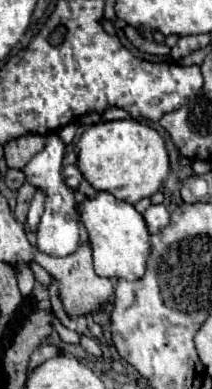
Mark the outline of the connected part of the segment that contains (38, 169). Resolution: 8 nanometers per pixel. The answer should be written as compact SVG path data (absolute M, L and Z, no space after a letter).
M51 133L45 149L41 153L37 153L23 167L27 181L35 189L41 189L45 193L45 211L43 211L39 231L37 231L37 247L43 253L53 255L53 257L67 257L67 255L75 253L75 249L79 247L79 233L81 233L81 221L79 221L75 191L71 187L67 187L63 177L61 177L63 155L65 155L65 143L55 133Z

